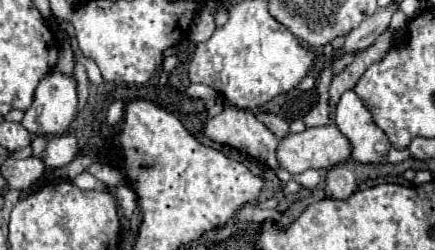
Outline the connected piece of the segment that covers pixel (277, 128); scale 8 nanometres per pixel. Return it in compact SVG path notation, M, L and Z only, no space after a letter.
M257 113L257 119L267 125L277 139L283 139L287 133L289 133L289 123L285 119L281 119L279 115L273 115L273 113Z

